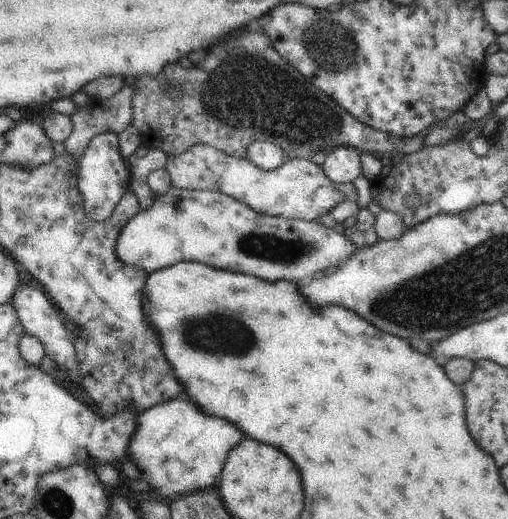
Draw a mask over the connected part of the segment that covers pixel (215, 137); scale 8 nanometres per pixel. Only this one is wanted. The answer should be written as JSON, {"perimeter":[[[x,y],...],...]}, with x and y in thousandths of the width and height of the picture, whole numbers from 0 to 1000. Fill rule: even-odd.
{"perimeter":[[[490,62],[490,66],[474,66],[467,73],[451,73],[451,81],[431,81],[431,85],[443,85],[443,89],[435,89],[435,96],[443,100],[447,112],[443,112],[443,119],[435,119],[435,127],[427,127],[427,135],[419,135],[419,143],[407,139],[411,127],[404,127],[404,135],[396,127],[364,135],[352,123],[333,123],[321,135],[321,143],[305,146],[305,150],[285,146],[278,154],[254,158],[270,170],[262,177],[266,185],[260,195],[258,241],[270,249],[278,262],[278,277],[285,279],[289,287],[315,285],[333,304],[360,297],[382,277],[407,274],[451,301],[482,304],[486,287],[502,272],[530,272],[551,281],[567,306],[612,310],[624,293],[648,297],[652,289],[669,281],[695,283],[707,287],[711,295],[734,295],[758,304],[760,299],[768,301],[774,295],[801,301],[825,293],[837,281],[833,277],[837,264],[858,247],[882,243],[907,249],[921,231],[911,208],[890,220],[882,231],[852,237],[817,262],[787,264],[766,252],[748,252],[703,231],[657,189],[608,158],[537,92],[537,83],[522,66]],[[337,168],[352,168],[362,183],[352,193],[337,191],[337,185],[329,181],[329,173]]]}

